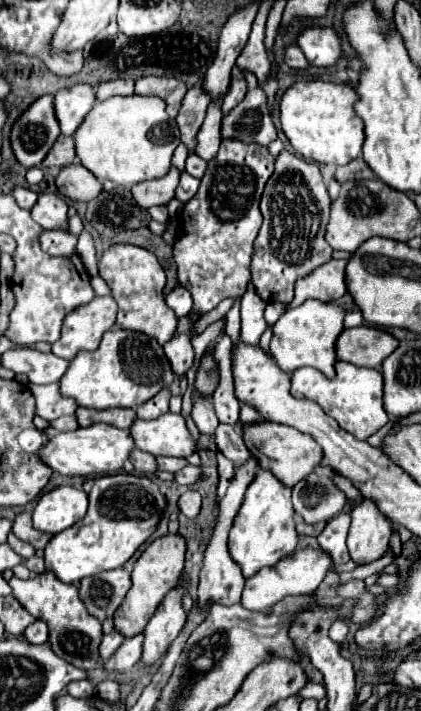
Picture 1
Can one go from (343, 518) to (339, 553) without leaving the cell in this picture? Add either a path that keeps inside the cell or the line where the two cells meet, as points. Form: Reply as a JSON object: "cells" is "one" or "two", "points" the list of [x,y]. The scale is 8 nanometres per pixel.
{"cells":"one","points":[[340,537]]}

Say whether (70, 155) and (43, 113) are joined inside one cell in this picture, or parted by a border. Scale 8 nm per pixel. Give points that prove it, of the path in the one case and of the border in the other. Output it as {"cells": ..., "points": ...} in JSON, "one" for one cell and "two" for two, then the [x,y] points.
{"cells":"two","points":[[41,167],[42,162],[46,157],[46,154],[50,151],[50,148],[54,145],[54,142],[58,139],[58,136],[61,133]]}

